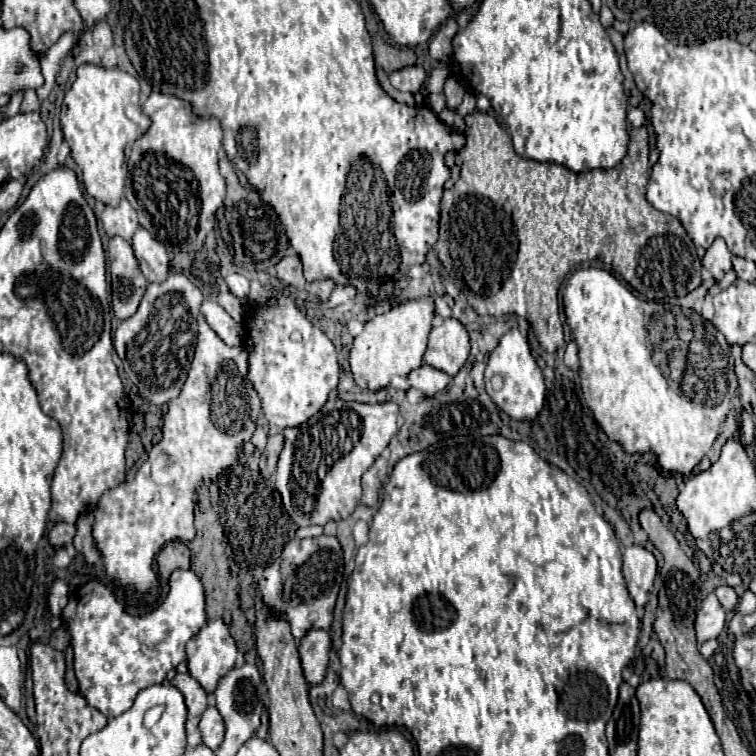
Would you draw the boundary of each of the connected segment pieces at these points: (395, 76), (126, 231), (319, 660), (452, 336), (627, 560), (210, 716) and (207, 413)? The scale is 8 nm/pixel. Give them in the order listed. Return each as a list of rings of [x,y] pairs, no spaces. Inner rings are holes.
[[[414,64],[410,68],[402,68],[398,72],[392,72],[390,82],[392,82],[394,88],[398,88],[402,92],[416,94],[426,82],[426,70],[422,66],[418,66],[418,64]]]
[[[122,200],[118,208],[106,206],[102,212],[102,222],[106,234],[112,236],[122,236],[124,240],[130,240],[138,228],[138,218],[134,208],[128,204],[128,200]]]
[[[310,630],[298,646],[300,662],[308,684],[322,684],[328,666],[330,636],[324,630]]]
[[[448,318],[436,328],[432,328],[422,362],[446,372],[448,376],[456,376],[462,364],[466,362],[468,354],[470,336],[466,328],[458,320]]]
[[[628,546],[624,550],[624,578],[632,600],[636,602],[638,618],[644,614],[644,604],[656,578],[656,558],[642,546]]]
[[[210,704],[210,706],[204,710],[198,728],[200,728],[200,734],[202,734],[202,742],[204,742],[208,748],[216,750],[216,748],[222,744],[222,740],[224,740],[224,722],[222,722],[222,716],[220,716],[220,712],[216,710],[216,706]]]
[[[200,316],[200,318],[198,318],[198,344],[196,344],[196,354],[194,354],[194,360],[192,360],[192,366],[190,366],[190,372],[188,372],[188,378],[186,378],[186,382],[184,382],[184,386],[182,386],[180,396],[174,398],[174,400],[168,404],[168,412],[166,412],[166,416],[164,416],[164,426],[162,426],[164,438],[150,450],[148,460],[140,466],[140,470],[136,472],[136,478],[134,478],[132,482],[124,482],[124,484],[120,484],[120,486],[108,490],[108,492],[98,500],[96,510],[94,510],[96,524],[94,524],[92,534],[94,534],[94,540],[96,540],[96,546],[98,546],[100,554],[102,554],[102,558],[104,558],[104,570],[106,570],[106,574],[108,574],[110,578],[118,580],[122,586],[130,586],[130,588],[134,588],[134,590],[140,592],[140,594],[146,594],[146,592],[154,590],[154,586],[156,586],[154,556],[162,550],[162,546],[164,546],[166,542],[172,542],[172,540],[182,540],[182,542],[194,540],[194,536],[196,536],[196,528],[194,528],[194,504],[196,504],[196,488],[198,488],[198,484],[204,482],[206,476],[210,476],[210,474],[216,476],[216,472],[226,472],[226,468],[230,468],[232,464],[236,464],[236,462],[240,460],[240,456],[242,456],[242,444],[250,442],[250,438],[252,438],[252,434],[254,434],[254,430],[256,430],[256,422],[254,422],[252,414],[260,414],[262,404],[260,404],[258,394],[254,392],[254,386],[250,384],[250,380],[246,380],[246,376],[248,376],[248,352],[246,352],[246,348],[244,348],[244,346],[238,346],[238,348],[226,346],[226,344],[218,338],[218,334],[208,326],[208,322],[204,320],[204,316]]]

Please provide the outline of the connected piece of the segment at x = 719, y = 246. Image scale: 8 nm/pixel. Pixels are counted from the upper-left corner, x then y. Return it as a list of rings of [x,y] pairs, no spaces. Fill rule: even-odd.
[[[716,238],[714,244],[706,250],[702,266],[714,276],[714,280],[722,280],[722,276],[732,268],[732,254],[722,238]]]

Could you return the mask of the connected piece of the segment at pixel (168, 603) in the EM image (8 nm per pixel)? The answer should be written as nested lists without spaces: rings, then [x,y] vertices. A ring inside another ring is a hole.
[[[174,570],[168,586],[168,594],[156,608],[144,614],[132,614],[110,586],[92,580],[70,596],[62,612],[72,636],[80,694],[108,718],[130,710],[142,688],[164,682],[166,674],[184,662],[186,642],[206,624],[200,578],[192,570]]]

